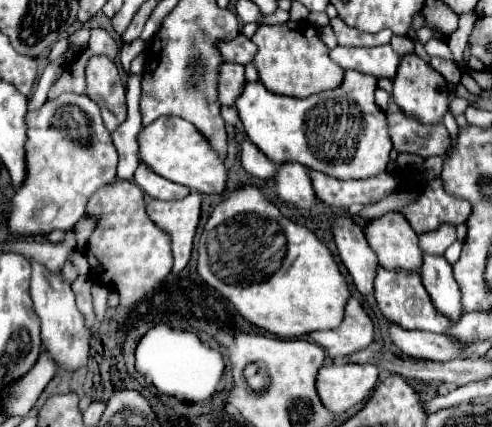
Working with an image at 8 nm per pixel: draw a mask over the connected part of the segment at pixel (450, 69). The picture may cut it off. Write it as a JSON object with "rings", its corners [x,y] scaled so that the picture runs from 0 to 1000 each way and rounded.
{"rings":[[[888,133],[888,148],[876,148],[913,194],[921,194],[921,199],[929,199],[933,194],[933,185],[937,185],[937,166],[933,166],[933,157],[921,148],[921,143],[909,143],[909,138],[892,138]]]}

